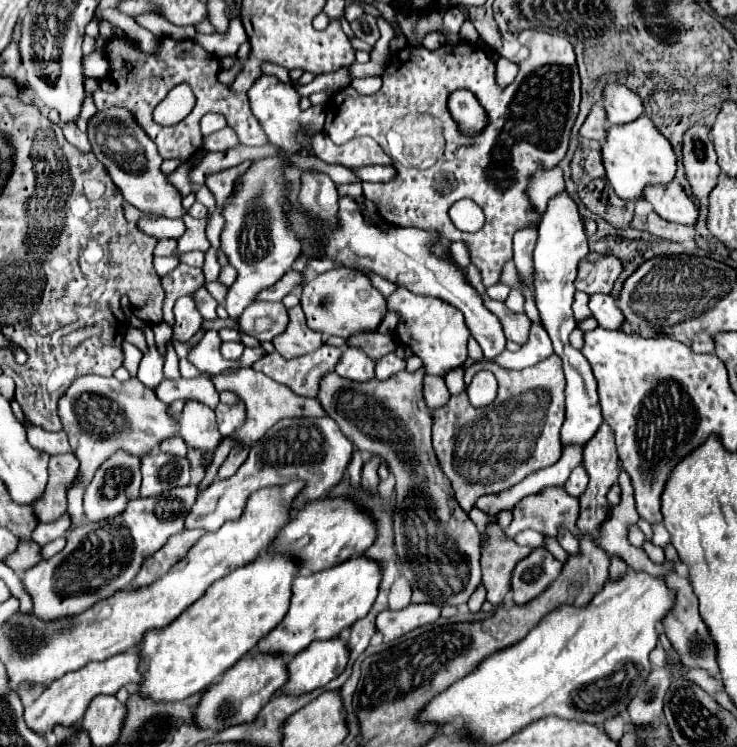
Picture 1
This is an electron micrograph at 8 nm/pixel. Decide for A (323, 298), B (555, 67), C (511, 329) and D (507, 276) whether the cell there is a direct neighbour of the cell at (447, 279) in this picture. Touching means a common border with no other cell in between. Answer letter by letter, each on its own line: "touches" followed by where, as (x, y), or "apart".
A: touches (353, 269)
B: touches (423, 229)
C: touches (494, 315)
D: apart

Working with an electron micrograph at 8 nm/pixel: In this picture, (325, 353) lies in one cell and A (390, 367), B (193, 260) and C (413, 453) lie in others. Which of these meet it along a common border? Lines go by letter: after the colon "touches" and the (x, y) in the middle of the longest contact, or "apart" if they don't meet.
A: apart
B: apart
C: touches (321, 379)

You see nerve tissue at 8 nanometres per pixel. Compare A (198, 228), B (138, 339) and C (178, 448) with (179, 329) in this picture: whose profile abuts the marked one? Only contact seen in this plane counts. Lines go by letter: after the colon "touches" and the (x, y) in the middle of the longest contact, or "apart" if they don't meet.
A: apart
B: apart
C: apart

